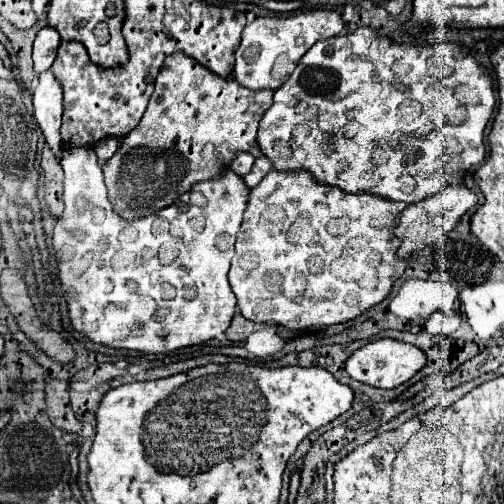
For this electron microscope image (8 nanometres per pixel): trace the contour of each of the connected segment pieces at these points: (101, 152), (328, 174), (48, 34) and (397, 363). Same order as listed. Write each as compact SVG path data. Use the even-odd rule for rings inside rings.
M103 139L97 147L95 147L95 153L99 157L99 161L107 161L119 147L119 139Z
M359 27L357 31L349 35L339 35L335 39L329 39L327 43L317 43L301 61L299 67L293 71L293 75L287 79L279 91L275 91L275 101L271 109L263 115L259 123L259 147L265 157L271 159L273 167L279 171L291 171L291 169L307 169L315 175L317 181L327 185L337 185L341 189L347 189L351 193L373 193L383 195L393 201L403 203L419 203L427 199L429 195L435 195L443 187L461 181L461 173L465 175L471 167L481 163L485 159L485 143L483 143L483 131L487 127L487 121L493 115L495 107L495 93L493 93L493 77L489 71L477 63L475 55L465 49L461 43L433 43L433 45L407 45L407 43L395 43L393 39L377 33L371 27Z
M45 25L37 37L35 37L35 45L33 45L33 63L35 63L35 73L43 73L47 71L55 57L57 57L57 49L61 43L61 35L55 27Z
M379 339L373 343L367 343L365 347L357 349L345 363L345 371L351 379L357 379L361 383L379 387L379 389L395 389L409 381L423 365L427 363L425 353L409 343L395 341L395 339Z

